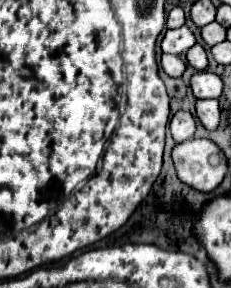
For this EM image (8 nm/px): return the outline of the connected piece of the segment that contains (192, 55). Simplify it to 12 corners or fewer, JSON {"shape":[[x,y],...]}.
{"shape":[[198,43],[186,51],[196,71],[208,67],[206,51]]}

